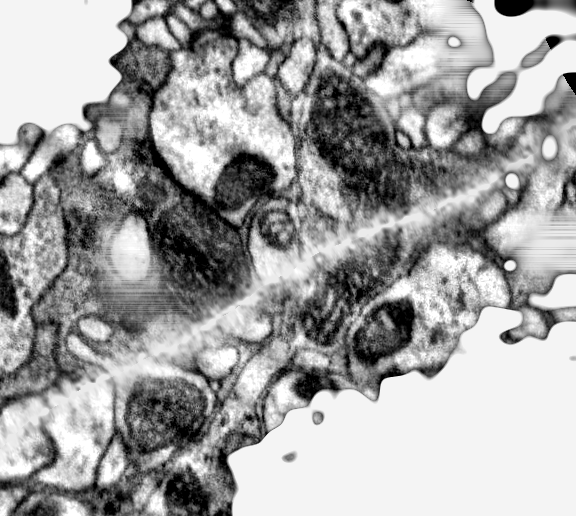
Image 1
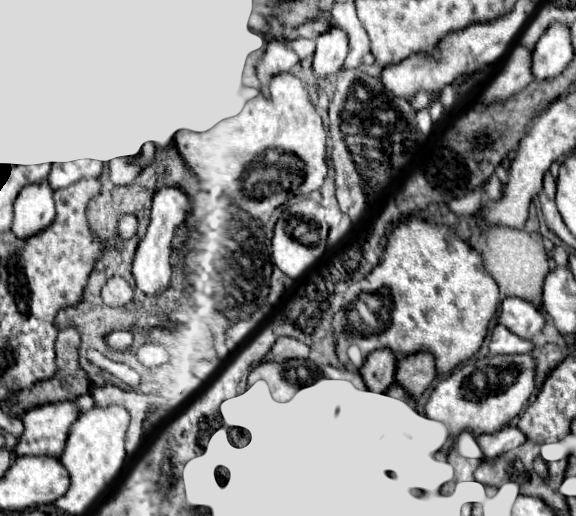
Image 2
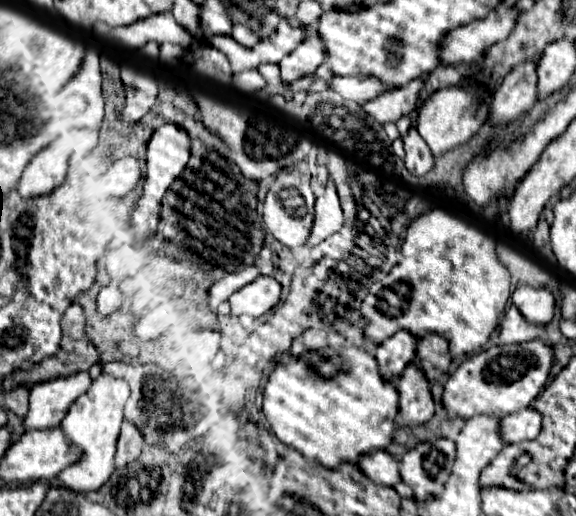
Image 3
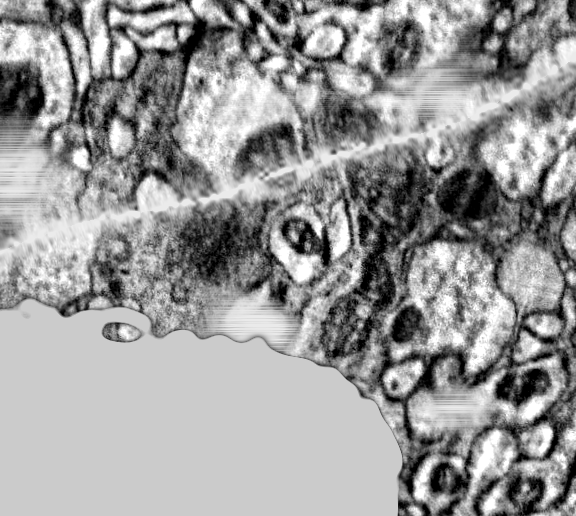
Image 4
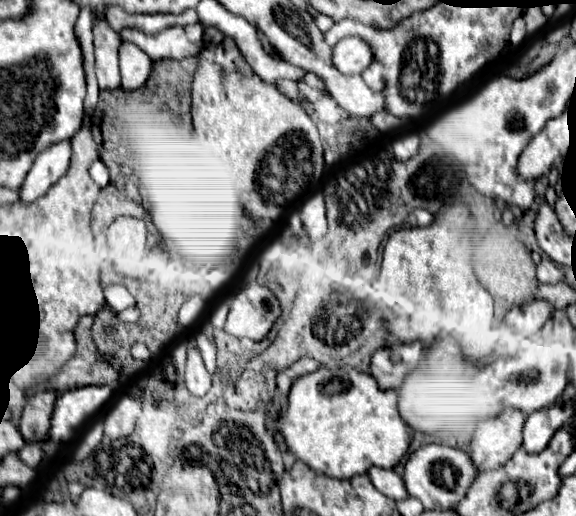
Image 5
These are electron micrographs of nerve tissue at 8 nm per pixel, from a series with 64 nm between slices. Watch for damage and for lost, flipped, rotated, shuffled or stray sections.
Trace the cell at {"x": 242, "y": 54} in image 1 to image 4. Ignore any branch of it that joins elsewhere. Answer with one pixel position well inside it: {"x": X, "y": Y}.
{"x": 273, "y": 65}

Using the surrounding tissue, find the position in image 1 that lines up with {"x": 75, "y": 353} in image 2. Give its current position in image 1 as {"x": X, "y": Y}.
{"x": 57, "y": 341}

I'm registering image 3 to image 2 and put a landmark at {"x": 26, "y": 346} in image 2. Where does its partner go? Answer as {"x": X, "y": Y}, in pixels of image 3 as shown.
{"x": 30, "y": 327}

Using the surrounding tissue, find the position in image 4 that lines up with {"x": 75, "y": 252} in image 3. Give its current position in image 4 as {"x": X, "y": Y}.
{"x": 66, "y": 255}

